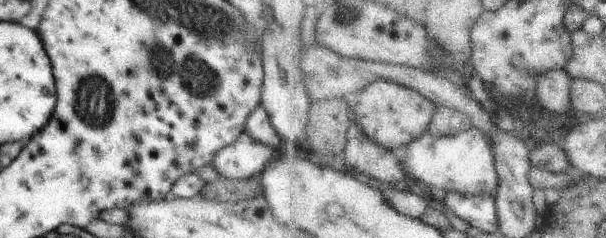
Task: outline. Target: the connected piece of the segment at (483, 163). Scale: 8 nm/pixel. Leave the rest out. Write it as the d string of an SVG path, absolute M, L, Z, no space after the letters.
M473 127L457 137L437 137L429 131L407 148L405 169L425 184L439 187L446 192L461 192L465 195L490 194L498 197L501 184L494 137L481 128Z

